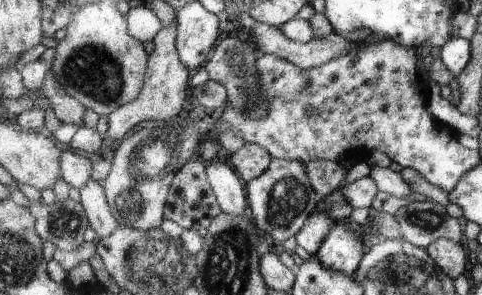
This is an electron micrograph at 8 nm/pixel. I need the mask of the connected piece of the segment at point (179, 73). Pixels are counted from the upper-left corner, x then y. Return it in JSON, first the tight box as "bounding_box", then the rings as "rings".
{"bounding_box":[104,21,189,141],"rings":[[[173,21],[171,25],[162,25],[161,30],[153,37],[155,43],[153,53],[151,53],[149,71],[146,73],[145,87],[139,93],[137,99],[132,103],[123,105],[122,108],[115,109],[109,118],[109,129],[104,138],[113,141],[125,139],[129,131],[133,131],[135,125],[147,119],[155,119],[160,123],[166,123],[167,119],[173,119],[179,115],[185,103],[185,89],[189,85],[189,69],[182,63],[178,53],[178,22]]]}

